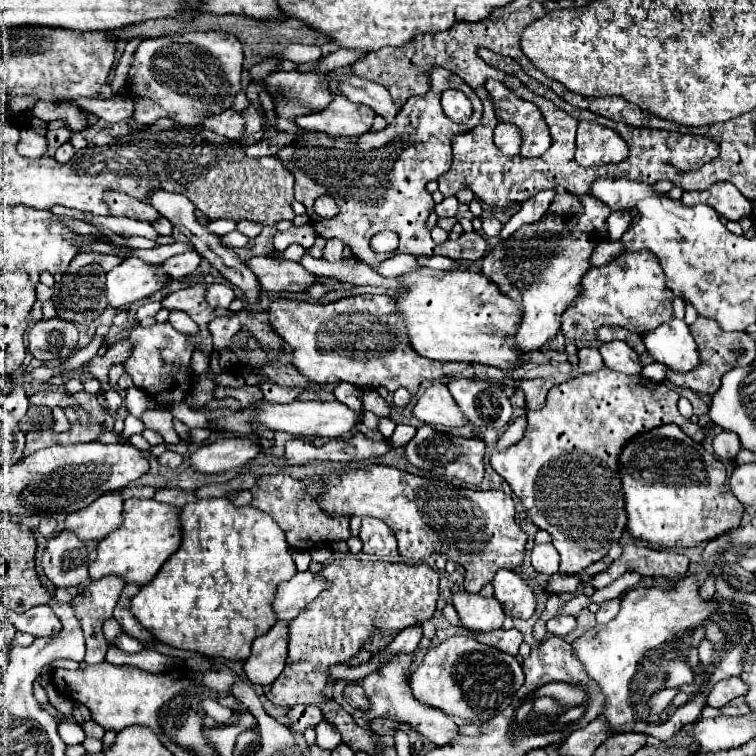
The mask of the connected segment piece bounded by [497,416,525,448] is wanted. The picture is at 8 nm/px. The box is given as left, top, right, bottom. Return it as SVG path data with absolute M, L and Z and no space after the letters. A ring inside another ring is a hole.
M519 416L519 418L515 418L515 422L509 424L509 428L503 432L503 436L497 440L497 444L499 444L499 448L517 444L517 440L521 440L523 434L525 434L525 416Z

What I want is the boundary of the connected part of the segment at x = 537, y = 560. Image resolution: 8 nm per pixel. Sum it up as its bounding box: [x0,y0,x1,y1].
[531,544,559,574]

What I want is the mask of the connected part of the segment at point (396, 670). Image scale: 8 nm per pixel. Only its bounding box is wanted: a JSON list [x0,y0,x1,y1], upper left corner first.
[345,654,461,746]

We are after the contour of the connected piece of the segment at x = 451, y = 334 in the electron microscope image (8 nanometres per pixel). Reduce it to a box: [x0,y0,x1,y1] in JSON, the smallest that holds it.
[395,266,523,368]

